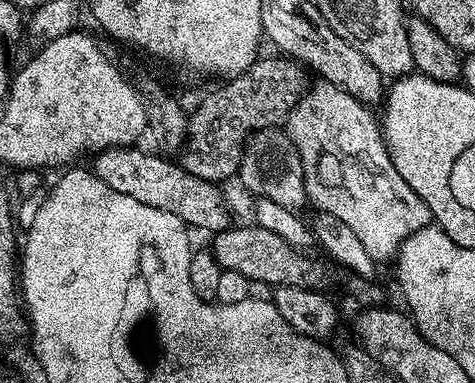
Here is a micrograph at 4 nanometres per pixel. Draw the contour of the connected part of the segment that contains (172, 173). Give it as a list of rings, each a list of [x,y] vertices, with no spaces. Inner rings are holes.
[[[139,146],[104,148],[103,151],[94,153],[93,175],[119,194],[137,198],[137,202],[145,202],[145,206],[177,214],[177,218],[181,218],[192,229],[208,228],[211,234],[224,231],[229,221],[223,196],[215,189],[218,187],[212,181],[197,178],[189,170],[185,170],[182,163],[175,161],[174,164],[171,161],[174,159],[163,154],[158,155],[142,152]]]

